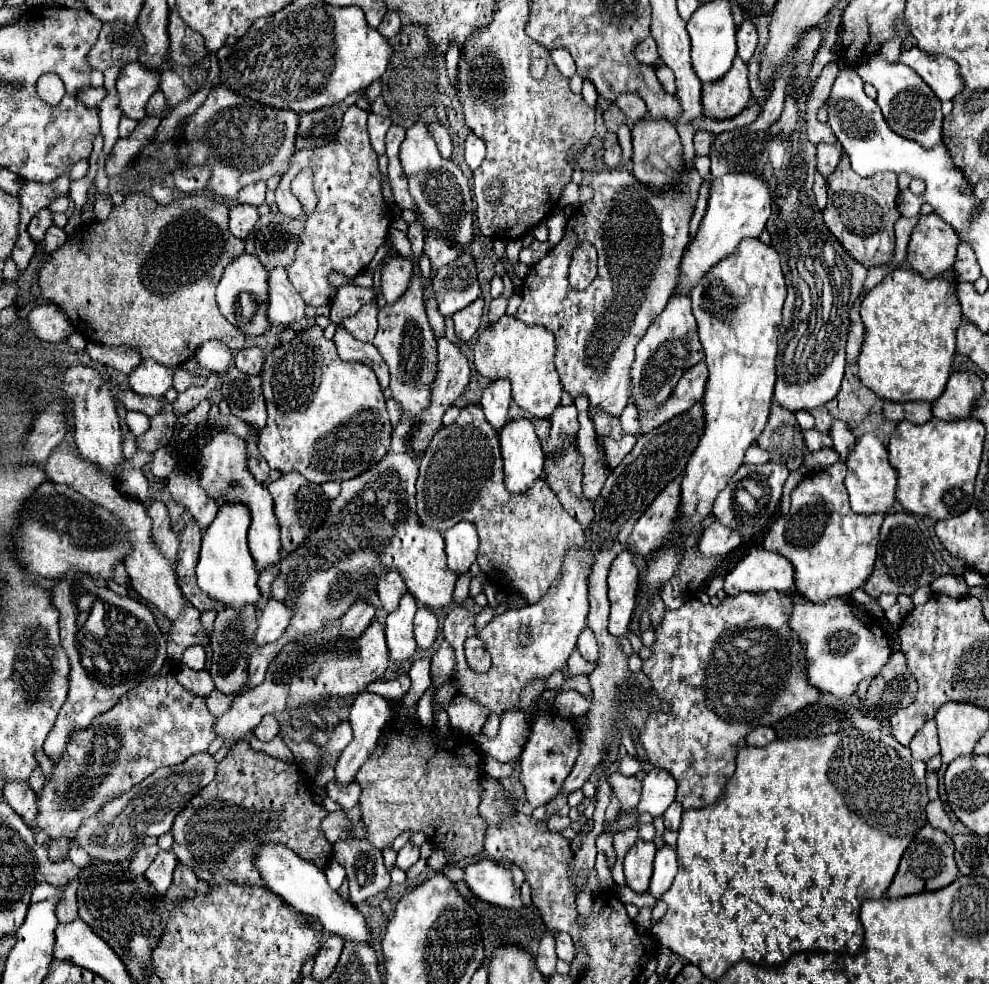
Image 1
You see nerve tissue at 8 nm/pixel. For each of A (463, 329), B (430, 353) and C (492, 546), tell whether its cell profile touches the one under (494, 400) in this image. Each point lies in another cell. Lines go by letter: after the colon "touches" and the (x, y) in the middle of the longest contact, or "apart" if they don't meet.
A: apart
B: apart
C: touches (486, 418)

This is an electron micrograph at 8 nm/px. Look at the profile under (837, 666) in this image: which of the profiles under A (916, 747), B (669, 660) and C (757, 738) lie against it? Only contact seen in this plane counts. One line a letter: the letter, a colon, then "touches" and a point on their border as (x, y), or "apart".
A: apart
B: touches (803, 650)
C: apart

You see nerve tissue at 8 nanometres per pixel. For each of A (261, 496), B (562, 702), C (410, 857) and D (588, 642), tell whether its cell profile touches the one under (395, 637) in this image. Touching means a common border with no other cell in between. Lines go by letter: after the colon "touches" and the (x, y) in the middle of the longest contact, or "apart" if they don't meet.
A: apart
B: apart
C: apart
D: apart

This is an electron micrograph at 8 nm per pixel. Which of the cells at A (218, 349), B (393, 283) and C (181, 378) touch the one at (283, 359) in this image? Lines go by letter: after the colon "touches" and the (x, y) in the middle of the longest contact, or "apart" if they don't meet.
A: apart
B: apart
C: apart

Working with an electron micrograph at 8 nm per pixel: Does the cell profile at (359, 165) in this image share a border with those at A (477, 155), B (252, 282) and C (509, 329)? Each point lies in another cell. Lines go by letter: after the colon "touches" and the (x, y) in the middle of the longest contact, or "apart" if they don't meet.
A: apart
B: apart
C: apart

